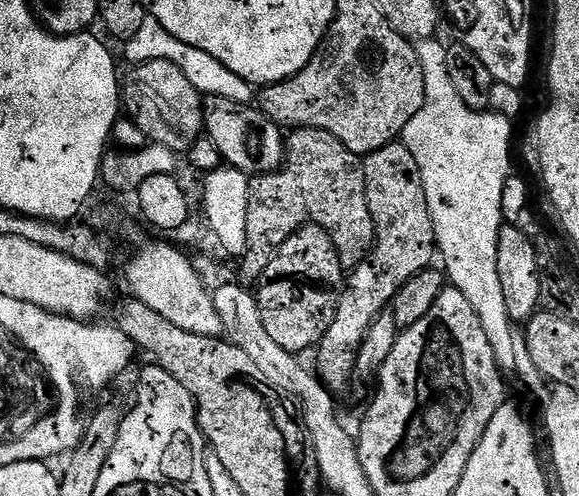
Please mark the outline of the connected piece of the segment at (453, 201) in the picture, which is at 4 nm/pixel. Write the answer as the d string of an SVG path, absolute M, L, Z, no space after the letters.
M438 38L420 39L415 43L415 52L421 61L421 69L425 73L425 105L405 125L401 142L407 146L409 153L417 161L417 169L421 169L421 185L425 185L425 201L429 205L429 213L435 230L435 246L438 254L443 255L442 266L450 286L465 293L469 305L473 305L473 313L481 317L481 329L485 329L485 337L489 337L489 345L493 345L493 353L500 371L514 373L517 369L513 335L517 330L505 305L504 290L501 289L500 274L497 273L497 251L499 231L504 227L501 209L502 190L511 169L511 127L512 120L492 113L490 110L474 111L453 89L453 81L447 68L447 47L438 43Z

